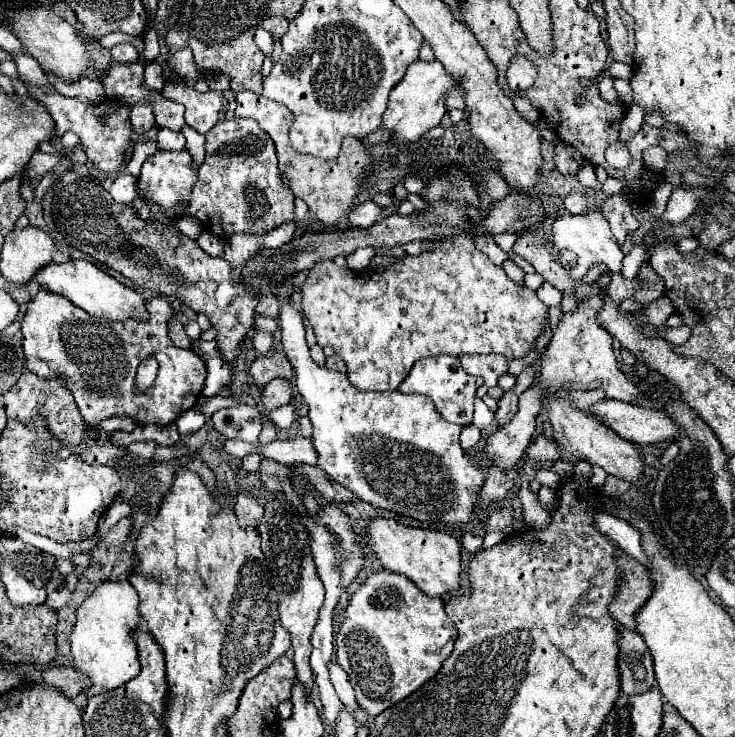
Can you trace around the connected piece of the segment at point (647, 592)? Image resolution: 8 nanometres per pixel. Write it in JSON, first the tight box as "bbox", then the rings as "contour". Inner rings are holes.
{"bbox":[610,553,654,631],"contour":[[[626,553],[618,555],[618,565],[622,567],[624,577],[618,595],[610,605],[610,613],[622,627],[636,631],[634,617],[642,609],[646,599],[654,593],[654,581],[648,569],[644,569],[642,563],[638,563],[634,557],[628,557]]]}

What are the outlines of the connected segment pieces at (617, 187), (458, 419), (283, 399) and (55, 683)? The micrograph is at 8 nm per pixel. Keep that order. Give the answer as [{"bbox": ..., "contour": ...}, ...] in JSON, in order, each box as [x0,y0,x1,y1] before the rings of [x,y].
[{"bbox":[552,179,626,279],"contour":[[[606,179],[606,183],[602,185],[602,191],[598,191],[596,197],[596,209],[582,213],[582,215],[560,215],[554,225],[552,225],[552,243],[556,249],[570,249],[578,255],[577,265],[570,270],[573,279],[582,279],[588,269],[592,265],[600,265],[604,263],[610,271],[620,271],[622,269],[622,255],[620,255],[620,247],[612,235],[612,229],[608,225],[608,219],[602,213],[602,205],[607,198],[614,194],[621,193],[623,188],[626,187],[626,181],[622,179]]]},{"bbox":[398,355,476,427],"contour":[[[440,355],[440,357],[424,357],[412,365],[408,377],[400,383],[398,391],[400,393],[422,393],[432,399],[436,405],[436,411],[448,421],[456,423],[460,427],[466,427],[472,423],[472,411],[474,411],[474,395],[476,395],[476,377],[468,375],[460,363],[454,363],[452,367],[452,357],[450,355]]]},{"bbox":[262,377,292,415],"contour":[[[276,377],[262,389],[262,403],[266,415],[272,413],[272,409],[288,405],[292,399],[292,383],[288,379]]]},{"bbox":[42,665,90,699],"contour":[[[62,665],[60,667],[46,667],[42,671],[42,679],[44,679],[44,683],[60,689],[64,695],[68,695],[72,699],[76,695],[80,695],[90,685],[88,677],[84,677],[84,673],[80,673],[80,669],[62,667]]]}]

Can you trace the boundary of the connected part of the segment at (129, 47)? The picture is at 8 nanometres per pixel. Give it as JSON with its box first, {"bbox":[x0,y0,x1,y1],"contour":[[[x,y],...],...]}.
{"bbox":[110,43,138,63],"contour":[[[120,43],[120,45],[112,47],[110,53],[112,53],[112,59],[120,61],[120,63],[138,61],[138,51],[136,51],[136,47],[132,43]]]}

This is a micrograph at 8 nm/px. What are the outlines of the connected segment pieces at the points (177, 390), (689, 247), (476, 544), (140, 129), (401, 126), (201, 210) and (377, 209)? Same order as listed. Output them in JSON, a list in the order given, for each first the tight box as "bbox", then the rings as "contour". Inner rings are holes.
[{"bbox":[22,289,206,427],"contour":[[[40,289],[28,303],[26,317],[22,319],[26,367],[44,379],[64,379],[88,425],[98,425],[110,417],[130,417],[140,427],[170,425],[194,407],[206,381],[206,365],[192,349],[180,349],[170,341],[168,319],[174,315],[174,309],[164,295],[146,299],[146,309],[148,321],[110,321],[106,317],[92,317],[68,299]],[[146,357],[158,361],[158,377],[150,391],[136,395],[136,367]]]},{"bbox":[676,237,700,255],"contour":[[[684,237],[684,239],[678,239],[678,241],[676,241],[676,247],[678,247],[680,253],[684,253],[684,255],[692,255],[692,253],[696,253],[696,249],[700,247],[700,243],[698,243],[698,239]]]},{"bbox":[462,533,482,553],"contour":[[[462,533],[462,545],[468,553],[476,553],[478,549],[482,549],[482,537],[476,537],[472,533]]]},{"bbox":[130,105,154,133],"contour":[[[132,105],[130,107],[130,125],[136,133],[146,133],[154,127],[152,105]]]},{"bbox":[380,61,456,145],"contour":[[[416,61],[416,63],[412,63],[408,67],[404,79],[394,85],[394,89],[388,97],[388,109],[384,111],[380,129],[392,131],[394,133],[392,143],[396,143],[396,145],[418,141],[426,131],[440,125],[440,119],[446,113],[442,99],[444,99],[444,93],[452,87],[456,87],[456,81],[452,81],[452,77],[444,71],[440,61],[432,61],[432,63]]]},{"bbox":[190,119,294,239],"contour":[[[220,119],[208,133],[206,133],[206,159],[198,169],[198,181],[192,189],[190,201],[190,215],[200,219],[204,229],[212,231],[222,239],[230,239],[234,233],[268,233],[282,223],[294,221],[294,195],[286,189],[280,181],[278,171],[278,157],[270,135],[260,129],[260,125],[252,119]]]},{"bbox":[348,201,382,227],"contour":[[[364,201],[356,205],[356,209],[352,209],[352,213],[348,215],[348,221],[352,227],[368,227],[378,221],[380,213],[382,213],[380,205],[376,205],[374,201]]]}]

